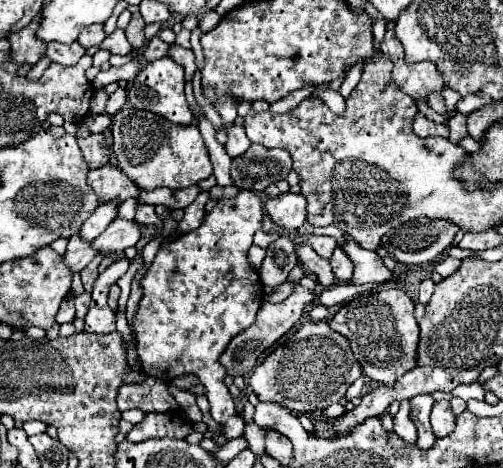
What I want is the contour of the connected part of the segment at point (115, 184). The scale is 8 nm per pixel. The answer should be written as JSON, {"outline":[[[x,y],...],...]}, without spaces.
{"outline":[[[107,162],[101,168],[89,170],[89,186],[99,194],[101,202],[107,202],[111,198],[119,198],[119,204],[125,198],[139,196],[139,186],[115,164]]]}

